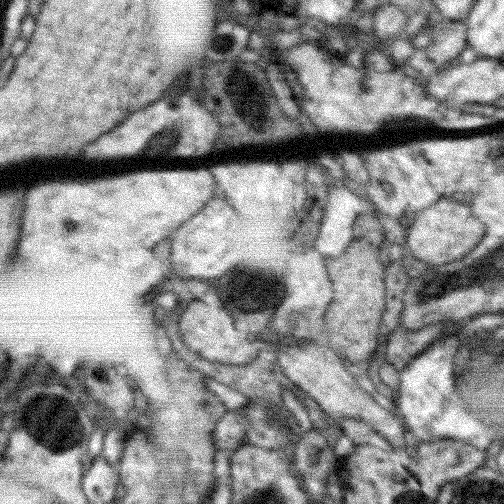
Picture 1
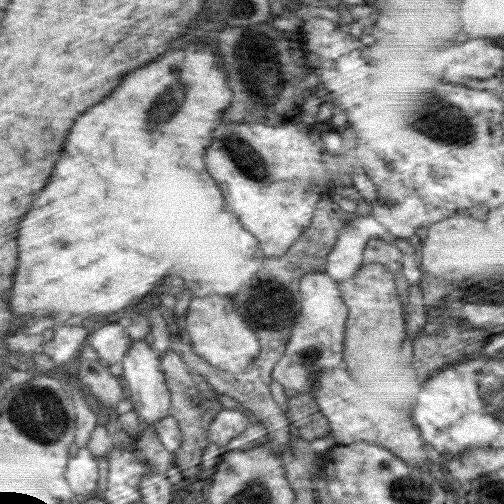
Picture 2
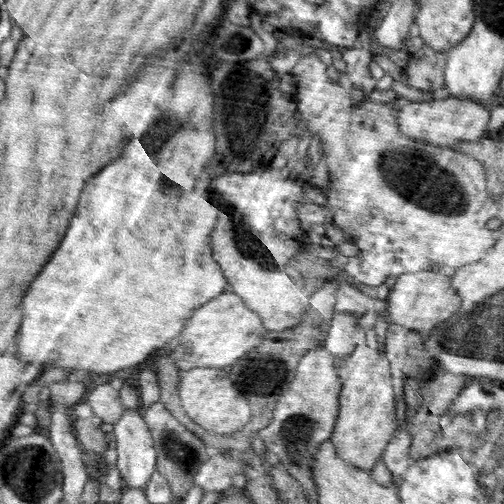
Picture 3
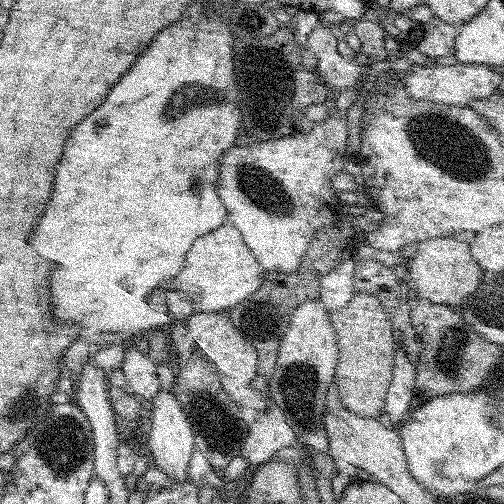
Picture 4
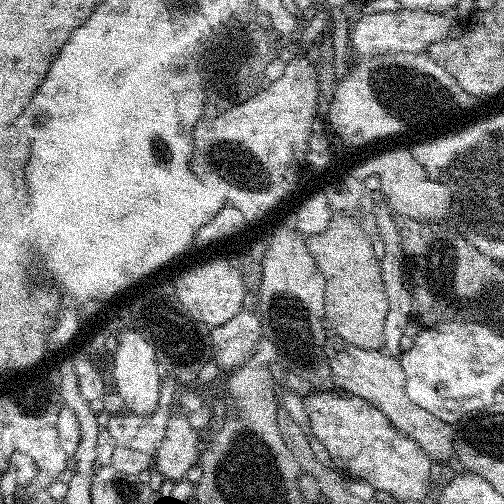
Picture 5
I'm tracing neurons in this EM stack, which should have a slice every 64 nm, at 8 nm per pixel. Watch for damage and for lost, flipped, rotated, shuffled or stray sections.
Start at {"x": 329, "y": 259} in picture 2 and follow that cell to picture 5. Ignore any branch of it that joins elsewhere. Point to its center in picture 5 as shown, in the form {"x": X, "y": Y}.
{"x": 314, "y": 212}

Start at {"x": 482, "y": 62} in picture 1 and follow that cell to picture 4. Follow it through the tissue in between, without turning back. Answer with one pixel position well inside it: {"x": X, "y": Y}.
{"x": 457, "y": 86}

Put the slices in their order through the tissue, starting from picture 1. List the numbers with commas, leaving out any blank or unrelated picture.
1, 2, 3, 4, 5

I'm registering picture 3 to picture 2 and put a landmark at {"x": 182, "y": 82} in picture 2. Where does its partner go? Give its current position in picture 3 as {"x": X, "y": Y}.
{"x": 165, "y": 120}

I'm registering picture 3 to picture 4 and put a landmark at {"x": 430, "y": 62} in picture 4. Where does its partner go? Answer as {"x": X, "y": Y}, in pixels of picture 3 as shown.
{"x": 415, "y": 96}

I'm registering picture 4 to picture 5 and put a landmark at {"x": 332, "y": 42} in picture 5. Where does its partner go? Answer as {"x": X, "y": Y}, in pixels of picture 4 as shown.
{"x": 379, "y": 91}

